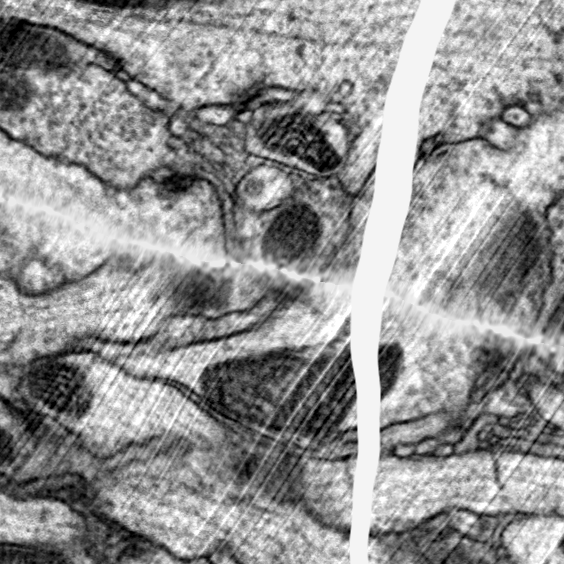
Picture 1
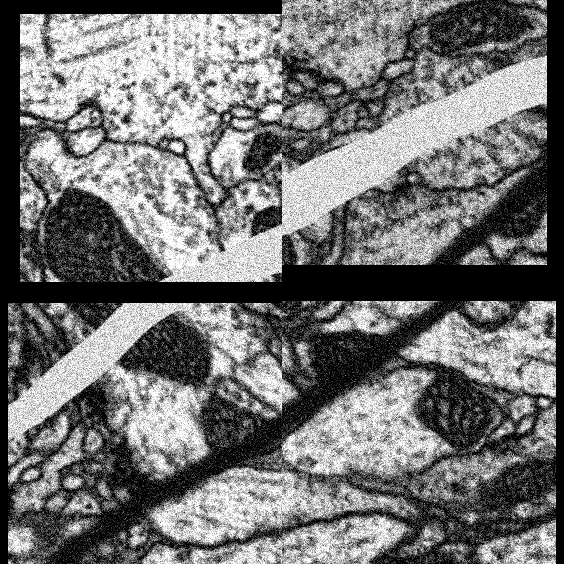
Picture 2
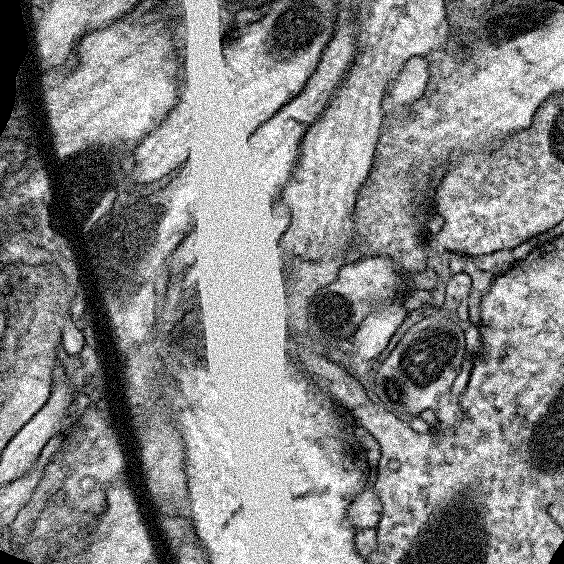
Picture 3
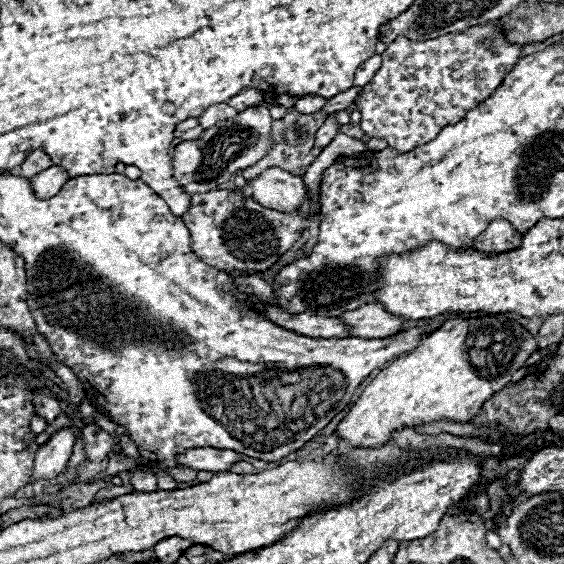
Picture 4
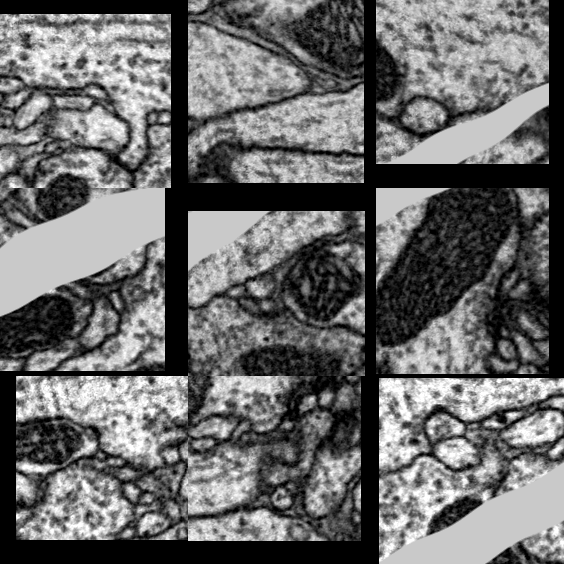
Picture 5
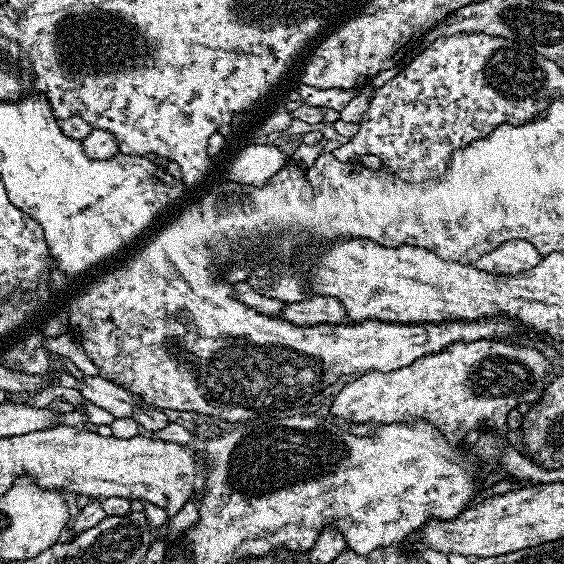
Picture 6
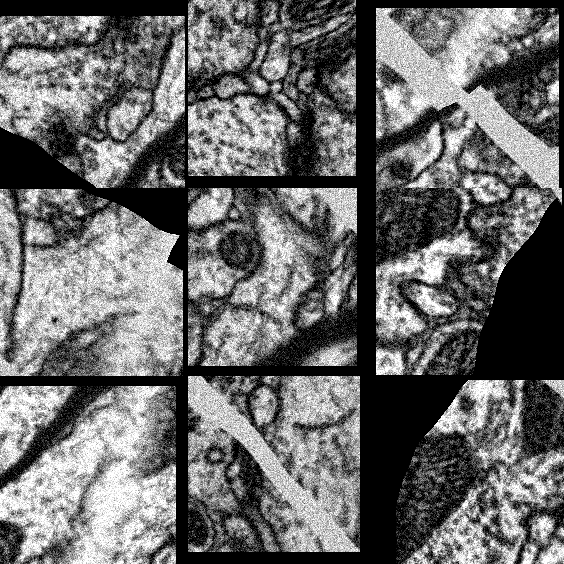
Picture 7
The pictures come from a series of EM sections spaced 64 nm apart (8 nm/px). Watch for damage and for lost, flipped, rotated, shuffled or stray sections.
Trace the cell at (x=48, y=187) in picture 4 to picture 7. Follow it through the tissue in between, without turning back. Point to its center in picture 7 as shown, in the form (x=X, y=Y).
(x=263, y=401)

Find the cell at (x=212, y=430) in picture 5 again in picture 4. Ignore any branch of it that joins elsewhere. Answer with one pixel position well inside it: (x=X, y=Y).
(x=219, y=461)

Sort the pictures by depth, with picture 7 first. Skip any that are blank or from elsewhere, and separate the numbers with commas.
7, 3, 6, 1, 4, 2, 5

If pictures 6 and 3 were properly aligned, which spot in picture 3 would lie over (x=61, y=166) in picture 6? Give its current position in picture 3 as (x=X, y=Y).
(x=315, y=542)

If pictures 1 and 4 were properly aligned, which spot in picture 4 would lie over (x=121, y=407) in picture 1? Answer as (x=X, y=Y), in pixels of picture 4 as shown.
(x=441, y=379)

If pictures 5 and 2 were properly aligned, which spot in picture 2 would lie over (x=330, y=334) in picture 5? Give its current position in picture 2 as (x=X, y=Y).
(x=454, y=462)

